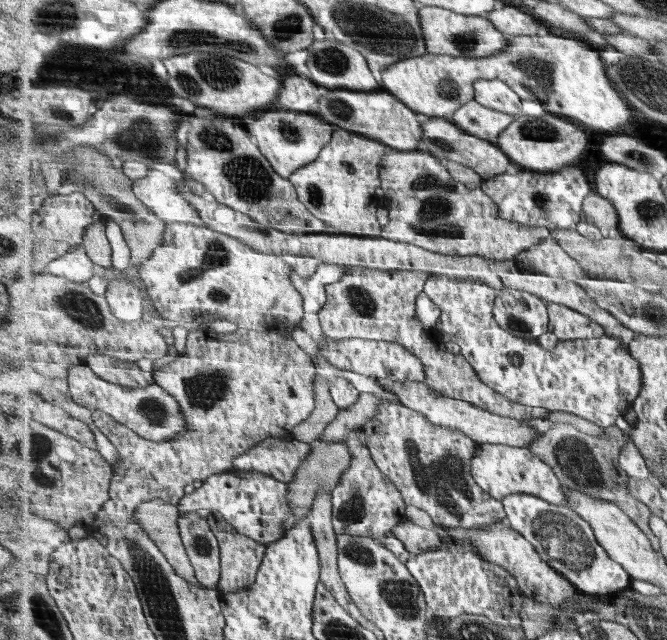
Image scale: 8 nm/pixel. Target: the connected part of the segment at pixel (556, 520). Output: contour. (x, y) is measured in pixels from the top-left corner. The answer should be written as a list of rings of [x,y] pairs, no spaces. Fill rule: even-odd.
[[[523,492],[509,495],[502,502],[507,512],[506,518],[509,520],[509,525],[517,530],[517,532],[523,533],[529,542],[533,542],[537,552],[540,553],[544,560],[548,561],[557,572],[561,572],[580,592],[610,597],[614,596],[617,592],[621,593],[632,587],[633,578],[625,570],[624,565],[619,564],[619,562],[609,556],[609,552],[597,540],[592,525],[587,520],[583,520],[569,505],[551,504],[539,496],[533,496],[533,494],[529,493],[523,494]]]

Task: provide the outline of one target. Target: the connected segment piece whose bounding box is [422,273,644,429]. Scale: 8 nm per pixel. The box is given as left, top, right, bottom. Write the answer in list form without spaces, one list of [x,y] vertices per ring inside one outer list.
[[[431,273],[422,293],[429,295],[441,308],[441,340],[459,345],[460,354],[473,365],[481,381],[515,403],[546,408],[550,412],[570,412],[592,421],[599,428],[603,426],[608,429],[617,422],[619,416],[623,417],[628,413],[634,400],[642,392],[644,374],[641,363],[632,356],[622,340],[606,335],[593,339],[565,340],[555,349],[543,350],[537,342],[512,336],[512,333],[500,328],[494,316],[499,291],[488,284]]]

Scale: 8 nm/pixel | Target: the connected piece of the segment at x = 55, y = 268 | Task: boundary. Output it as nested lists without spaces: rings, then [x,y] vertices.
[[[84,244],[73,248],[48,265],[47,272],[62,276],[76,283],[86,283],[93,276],[93,264],[96,262],[88,255]]]

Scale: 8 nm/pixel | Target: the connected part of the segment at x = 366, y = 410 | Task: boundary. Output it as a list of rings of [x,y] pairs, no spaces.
[[[360,393],[360,400],[351,405],[350,408],[341,410],[336,419],[327,426],[324,434],[326,442],[345,443],[347,435],[353,429],[362,430],[367,419],[377,415],[377,407],[385,400],[380,400],[371,393]]]

